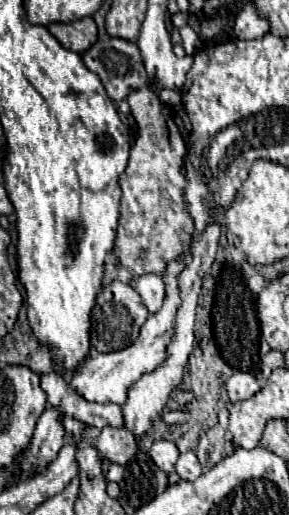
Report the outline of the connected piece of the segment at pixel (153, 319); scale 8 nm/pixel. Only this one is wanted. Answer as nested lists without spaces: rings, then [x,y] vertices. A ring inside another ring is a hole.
[[[185,252],[183,256],[179,256],[177,260],[167,262],[165,270],[163,270],[163,280],[165,280],[165,302],[163,308],[155,314],[151,314],[147,318],[147,322],[143,324],[139,338],[129,346],[123,348],[119,352],[107,352],[107,354],[95,354],[91,358],[85,360],[85,364],[75,372],[75,376],[67,382],[69,388],[73,392],[77,392],[79,396],[83,396],[87,402],[113,402],[123,406],[127,400],[127,392],[129,388],[147,372],[157,370],[165,360],[167,360],[167,346],[173,340],[173,328],[175,328],[175,314],[177,308],[181,306],[181,298],[179,298],[179,276],[185,270],[185,266],[191,262],[189,252]]]

